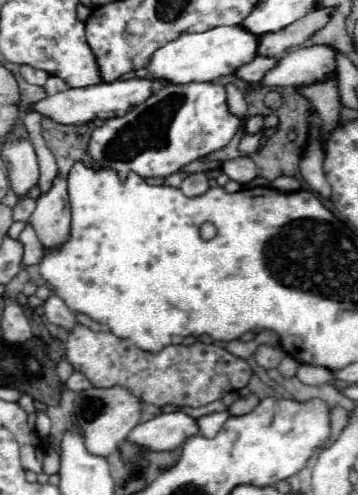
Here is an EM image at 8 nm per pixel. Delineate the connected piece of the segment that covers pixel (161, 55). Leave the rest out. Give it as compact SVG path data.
M232 25L216 27L204 33L182 33L178 39L160 47L148 61L148 77L154 81L170 83L192 83L192 81L216 81L222 75L234 73L240 65L250 63L256 57L258 37L250 31Z

